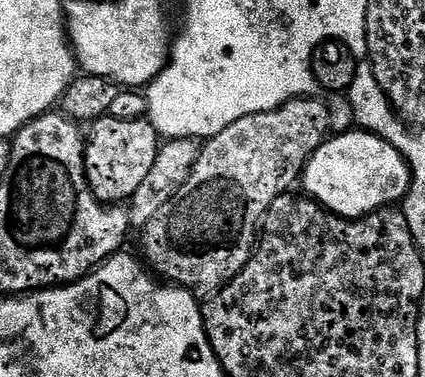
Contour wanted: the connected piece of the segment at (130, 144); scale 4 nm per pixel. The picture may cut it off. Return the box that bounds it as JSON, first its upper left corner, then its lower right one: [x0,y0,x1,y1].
[86,117,160,204]

